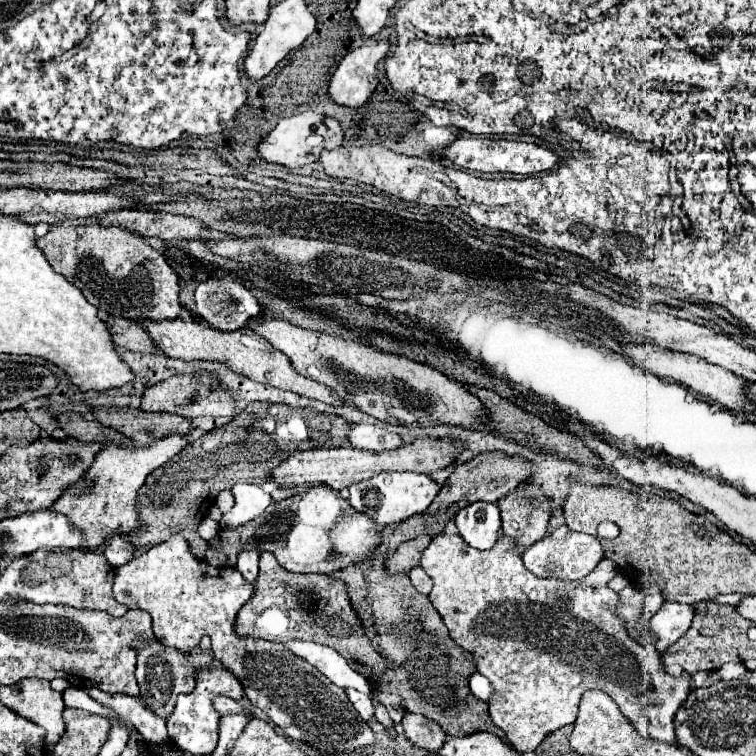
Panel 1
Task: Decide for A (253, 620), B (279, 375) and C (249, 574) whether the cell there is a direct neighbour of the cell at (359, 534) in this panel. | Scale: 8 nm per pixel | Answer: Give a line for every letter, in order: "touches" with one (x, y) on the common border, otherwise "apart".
A: touches (280, 564)
B: apart
C: touches (243, 551)

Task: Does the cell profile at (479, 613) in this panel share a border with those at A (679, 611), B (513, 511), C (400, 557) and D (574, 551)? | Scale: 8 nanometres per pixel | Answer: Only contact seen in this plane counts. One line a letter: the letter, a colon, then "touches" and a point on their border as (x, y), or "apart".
A: touches (657, 651)
B: touches (509, 537)
C: touches (424, 551)
D: touches (539, 576)

